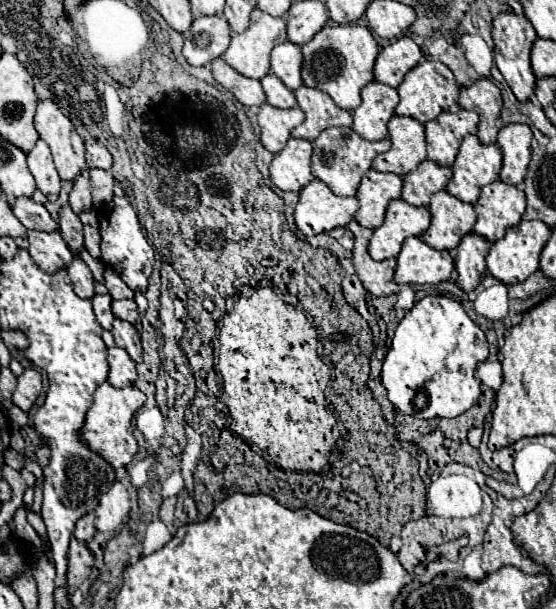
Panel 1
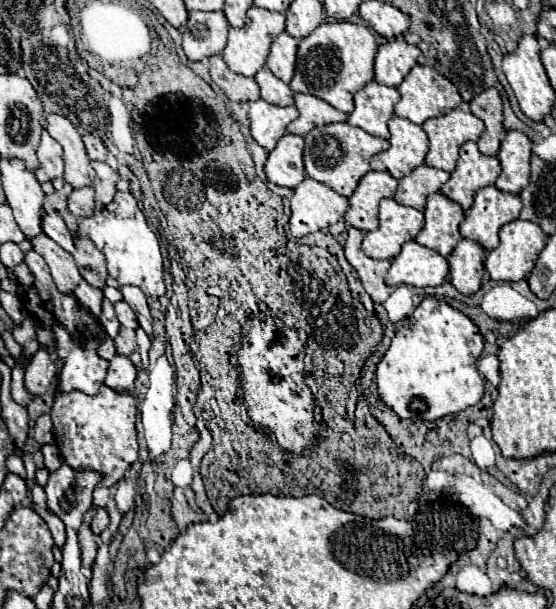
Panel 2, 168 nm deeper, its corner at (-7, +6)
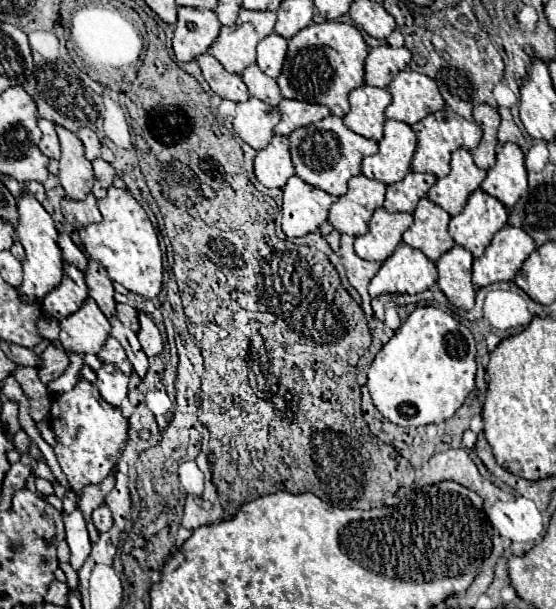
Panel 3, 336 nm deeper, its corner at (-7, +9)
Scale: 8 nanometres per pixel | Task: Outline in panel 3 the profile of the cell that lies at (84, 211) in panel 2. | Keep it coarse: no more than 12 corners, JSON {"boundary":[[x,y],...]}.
{"boundary":[[94,195],[62,199],[62,213],[78,231],[102,219]]}

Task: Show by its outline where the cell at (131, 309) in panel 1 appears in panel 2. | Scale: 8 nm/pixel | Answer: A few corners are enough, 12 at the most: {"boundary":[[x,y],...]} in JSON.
{"boundary":[[128,302],[114,304],[122,326],[136,330],[136,314]]}

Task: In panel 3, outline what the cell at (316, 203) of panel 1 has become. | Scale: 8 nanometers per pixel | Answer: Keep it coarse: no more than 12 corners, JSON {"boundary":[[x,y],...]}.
{"boundary":[[290,177],[282,187],[282,231],[304,237],[328,221],[338,199]]}

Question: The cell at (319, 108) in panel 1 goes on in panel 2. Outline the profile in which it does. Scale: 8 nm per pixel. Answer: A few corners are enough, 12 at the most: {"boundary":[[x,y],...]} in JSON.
{"boundary":[[294,94],[300,110],[290,134],[308,134],[348,114],[312,94]]}

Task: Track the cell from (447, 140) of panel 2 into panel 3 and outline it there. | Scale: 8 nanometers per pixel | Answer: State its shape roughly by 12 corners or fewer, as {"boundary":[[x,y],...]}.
{"boundary":[[452,111],[412,125],[412,171],[446,177],[454,149],[474,151],[482,129]]}

